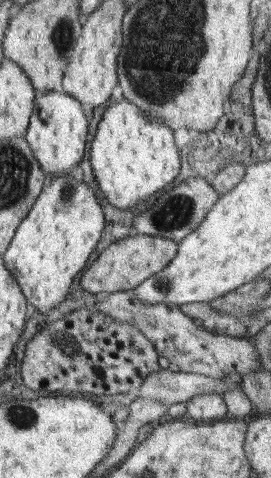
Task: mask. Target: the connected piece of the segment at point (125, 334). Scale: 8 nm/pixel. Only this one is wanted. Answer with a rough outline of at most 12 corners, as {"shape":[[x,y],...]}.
{"shape":[[92,307],[40,328],[35,392],[114,394],[160,369],[155,344]]}

